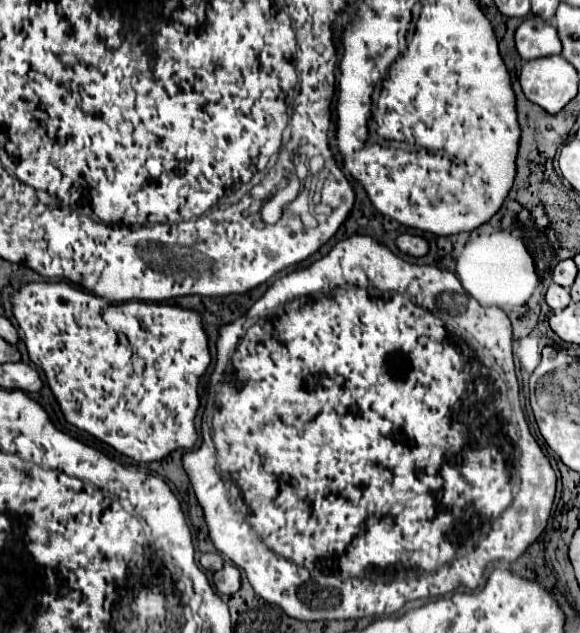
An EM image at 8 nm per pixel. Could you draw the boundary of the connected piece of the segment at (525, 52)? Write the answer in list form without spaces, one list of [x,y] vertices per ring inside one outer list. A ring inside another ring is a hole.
[[[541,19],[523,21],[515,33],[515,43],[521,59],[525,61],[561,53],[561,43],[555,27]]]

